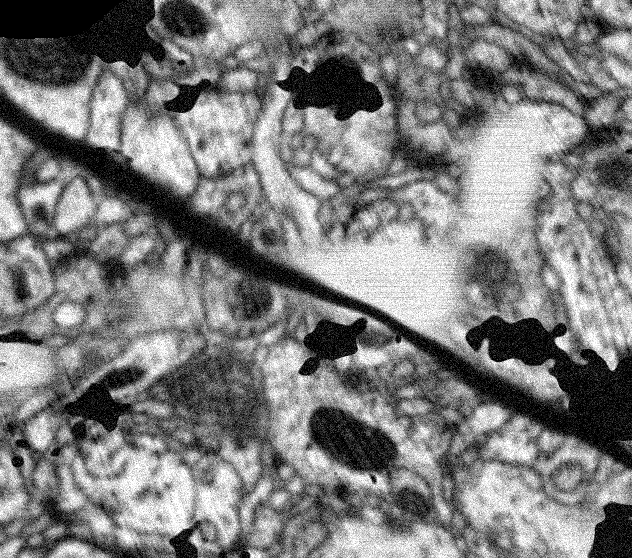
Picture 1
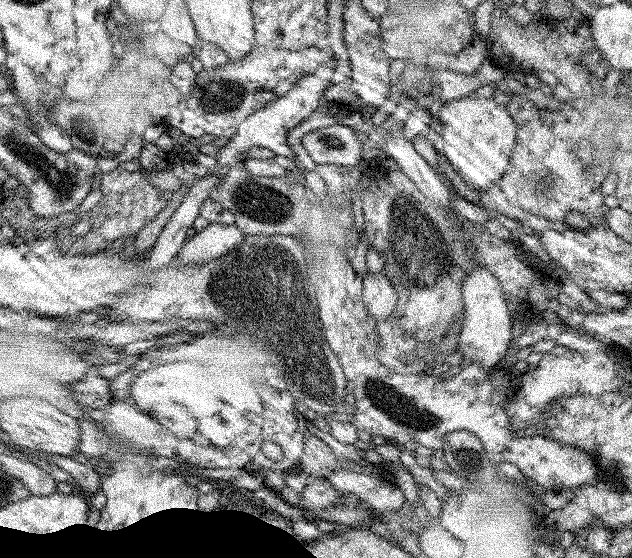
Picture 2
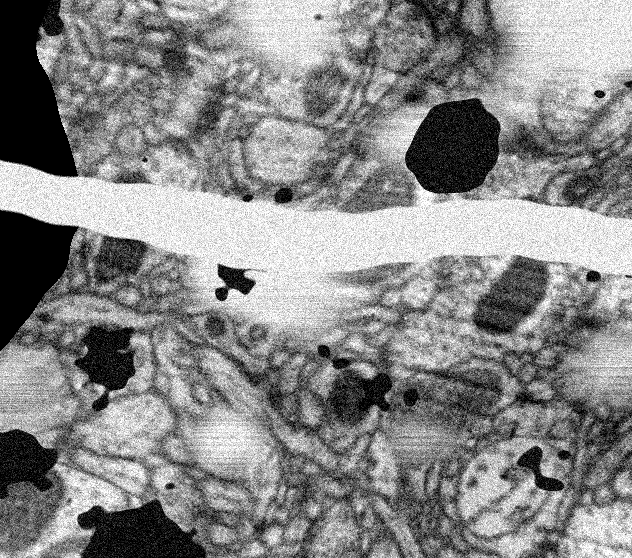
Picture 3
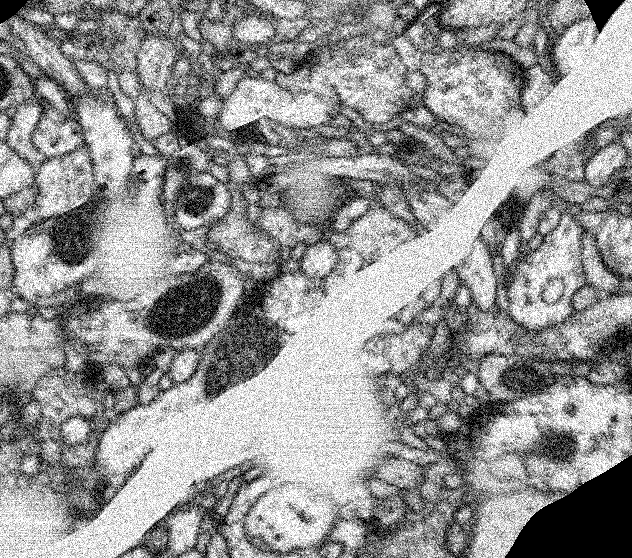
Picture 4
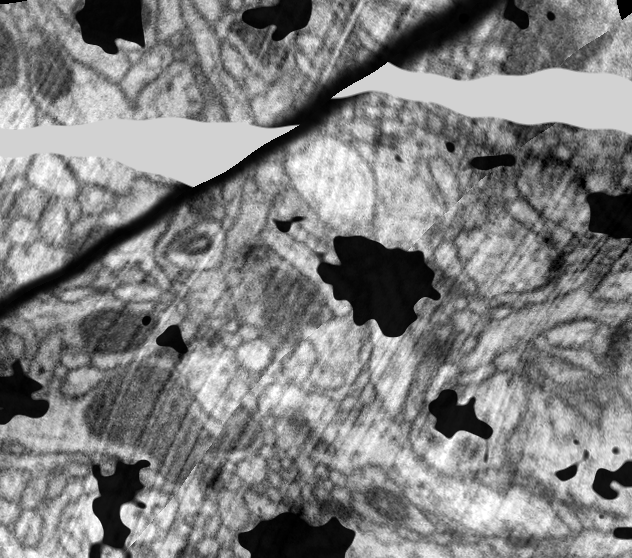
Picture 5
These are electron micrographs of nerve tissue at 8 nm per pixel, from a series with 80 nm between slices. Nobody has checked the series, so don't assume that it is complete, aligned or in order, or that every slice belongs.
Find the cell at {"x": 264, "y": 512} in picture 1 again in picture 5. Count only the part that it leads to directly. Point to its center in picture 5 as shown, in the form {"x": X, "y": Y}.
{"x": 234, "y": 512}

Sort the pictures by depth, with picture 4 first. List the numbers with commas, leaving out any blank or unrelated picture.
4, 5, 2, 3, 1

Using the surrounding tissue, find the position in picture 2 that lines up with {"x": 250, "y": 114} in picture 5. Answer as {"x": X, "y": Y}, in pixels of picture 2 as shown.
{"x": 375, "y": 47}

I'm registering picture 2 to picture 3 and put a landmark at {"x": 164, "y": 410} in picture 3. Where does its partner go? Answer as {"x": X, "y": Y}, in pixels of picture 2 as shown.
{"x": 244, "y": 60}

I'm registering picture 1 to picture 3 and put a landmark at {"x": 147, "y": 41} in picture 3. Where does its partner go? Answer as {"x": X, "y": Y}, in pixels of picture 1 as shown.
{"x": 478, "y": 91}

